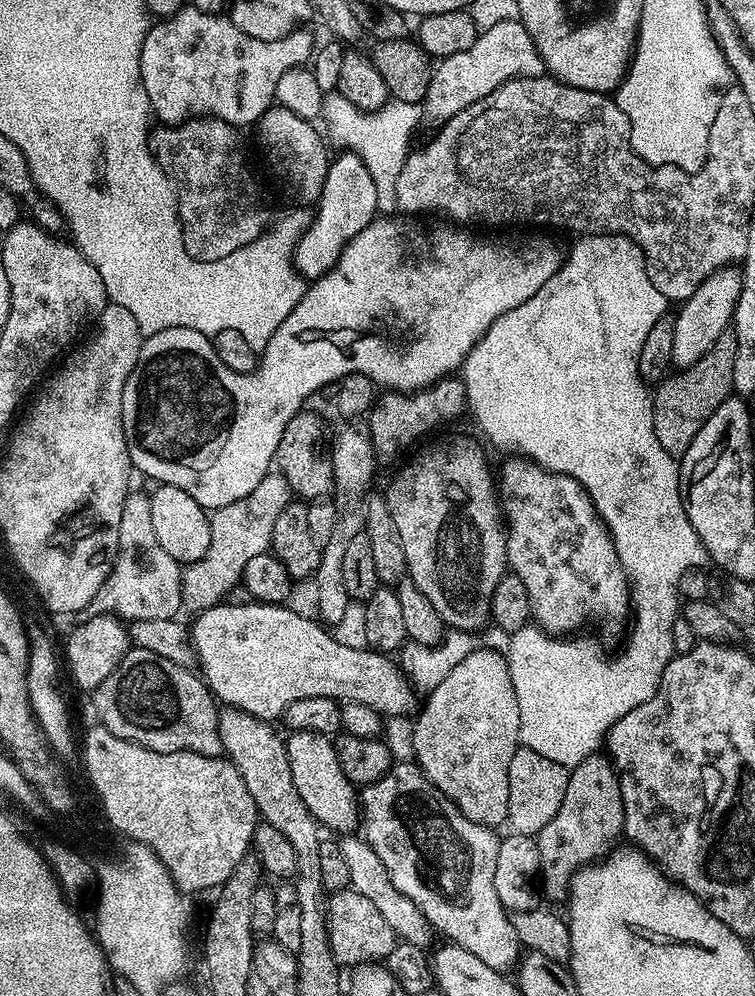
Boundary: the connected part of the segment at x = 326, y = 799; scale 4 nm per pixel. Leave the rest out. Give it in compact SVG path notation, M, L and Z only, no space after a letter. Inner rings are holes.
M313 732L291 733L286 743L290 774L294 774L294 787L298 789L302 802L306 802L306 810L310 810L316 823L325 829L333 828L336 834L355 833L362 820L358 788L346 778L346 774L342 774L342 762L338 762L335 743L329 737Z

